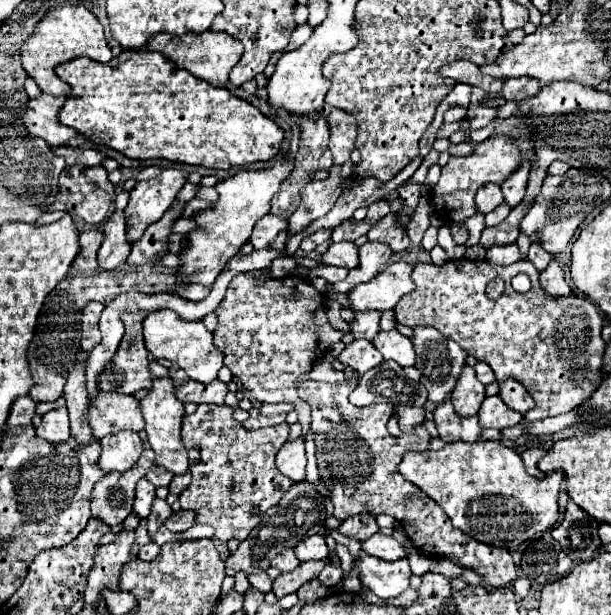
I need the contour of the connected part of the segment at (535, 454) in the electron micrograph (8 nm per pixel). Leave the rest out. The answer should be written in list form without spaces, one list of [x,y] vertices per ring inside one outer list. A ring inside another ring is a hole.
[[[530,447],[530,449],[526,449],[526,451],[522,453],[524,467],[526,467],[526,471],[528,471],[530,475],[534,475],[534,477],[540,477],[540,475],[542,475],[542,471],[538,469],[538,461],[540,461],[544,455],[546,455],[546,451],[544,451],[542,447]]]

